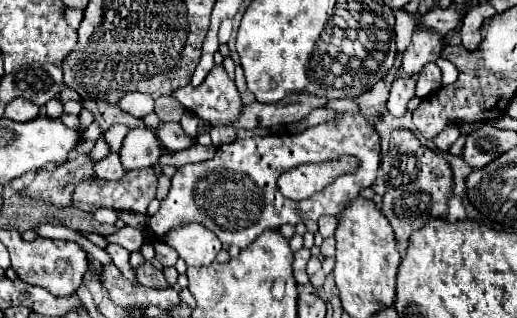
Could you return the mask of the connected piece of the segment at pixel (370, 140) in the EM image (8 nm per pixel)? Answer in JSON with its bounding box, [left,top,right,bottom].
[149,113,379,249]

